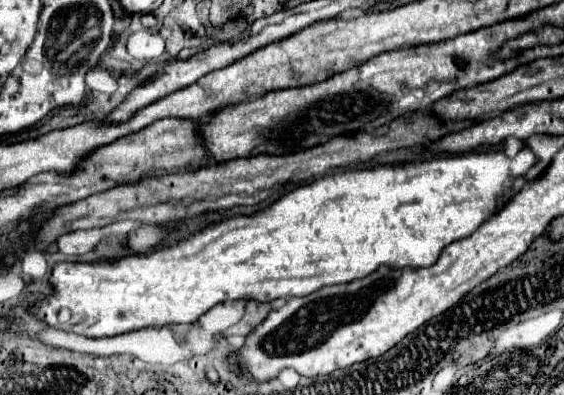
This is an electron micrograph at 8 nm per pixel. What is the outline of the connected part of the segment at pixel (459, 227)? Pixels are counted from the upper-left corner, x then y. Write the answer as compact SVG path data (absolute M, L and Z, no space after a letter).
M529 148L519 150L519 154L511 160L503 152L485 152L485 154L465 154L465 156L445 156L445 158L431 158L431 160L419 160L419 162L407 162L407 164L387 164L387 166L375 166L375 168L365 168L365 170L353 170L353 172L343 172L343 174L329 174L319 180L315 180L309 186L301 186L289 194L285 194L279 202L275 202L271 208L257 212L253 216L235 216L219 224L211 224L205 230L175 242L175 244L165 244L155 248L149 254L131 254L121 258L115 264L73 264L73 262L61 262L55 264L49 282L55 286L55 294L51 298L45 298L43 302L37 302L35 314L45 320L49 326L63 330L63 332L73 332L81 334L87 338L105 338L105 336L117 336L123 332L133 332L141 330L145 326L163 326L163 324L175 324L175 322L195 322L201 314L205 314L209 308L213 308L219 302L225 300L237 300L237 298L251 298L259 302L269 302L275 298L283 296L307 296L323 286L333 286L333 284L345 284L355 278L363 278L377 270L377 266L387 264L391 268L421 268L421 266L431 266L441 250L459 240L469 236L487 216L497 212L497 196L503 194L503 190L513 188L511 178L523 176L531 166L535 164L535 154Z

